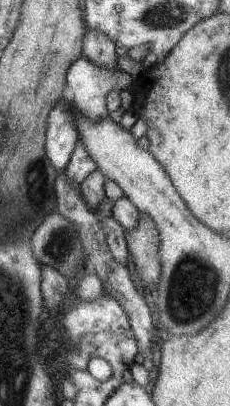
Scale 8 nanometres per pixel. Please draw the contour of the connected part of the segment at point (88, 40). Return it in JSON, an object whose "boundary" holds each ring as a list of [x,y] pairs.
{"boundary":[[[86,30],[83,38],[83,56],[105,69],[120,69],[117,65],[117,45],[103,33]]]}

